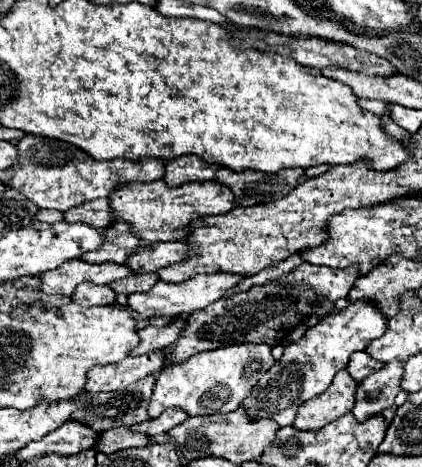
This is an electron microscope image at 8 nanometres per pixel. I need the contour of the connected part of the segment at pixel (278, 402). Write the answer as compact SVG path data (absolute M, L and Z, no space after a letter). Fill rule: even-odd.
M362 300L348 304L338 314L322 318L306 330L302 340L284 348L282 358L256 382L240 406L248 410L250 418L272 418L278 426L292 426L298 406L322 394L332 384L334 374L346 368L352 352L364 350L370 340L384 334L386 322L388 318L376 306Z

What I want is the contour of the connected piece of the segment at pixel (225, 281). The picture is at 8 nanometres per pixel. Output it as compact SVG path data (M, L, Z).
M200 274L196 278L184 280L184 282L156 282L148 292L138 292L138 294L130 294L126 306L130 310L134 310L136 314L140 314L142 318L152 318L152 316L178 316L178 314L192 314L200 308L206 308L208 304L220 300L232 286L236 286L240 282L242 276L236 274Z

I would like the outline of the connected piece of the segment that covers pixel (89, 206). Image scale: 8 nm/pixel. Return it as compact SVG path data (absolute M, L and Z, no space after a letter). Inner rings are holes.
M98 198L92 202L84 202L82 206L76 206L76 210L64 212L64 222L84 222L88 226L106 228L112 224L112 212L108 206L108 198Z

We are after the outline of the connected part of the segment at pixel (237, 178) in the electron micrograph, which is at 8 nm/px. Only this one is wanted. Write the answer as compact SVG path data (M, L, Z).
M220 168L216 174L216 182L228 186L240 206L264 204L268 200L278 200L292 192L298 186L298 180L304 178L304 170L282 170L278 174L260 174L246 170L242 174L234 174L228 168Z

